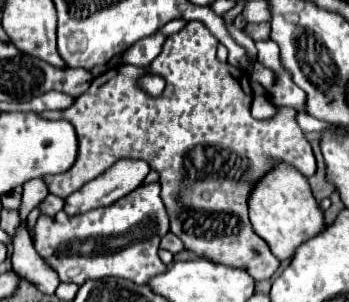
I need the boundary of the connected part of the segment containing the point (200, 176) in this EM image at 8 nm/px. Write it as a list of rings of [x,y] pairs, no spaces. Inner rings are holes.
[[[186,22],[180,32],[170,34],[164,40],[162,52],[154,58],[149,67],[138,68],[123,64],[118,68],[110,68],[108,72],[94,78],[90,88],[82,96],[78,96],[70,108],[40,112],[42,118],[68,120],[78,134],[78,158],[74,166],[64,174],[42,176],[42,180],[54,196],[68,198],[72,192],[82,188],[88,180],[100,176],[118,160],[144,160],[150,164],[152,170],[160,174],[160,196],[170,218],[170,232],[174,232],[182,240],[182,244],[200,258],[224,262],[230,266],[244,266],[260,282],[268,280],[278,270],[280,260],[270,252],[268,244],[252,230],[252,224],[248,220],[248,198],[260,178],[264,178],[276,164],[290,164],[306,178],[310,178],[316,172],[316,158],[310,142],[306,140],[302,128],[296,122],[296,110],[288,106],[278,106],[276,114],[268,120],[252,118],[250,106],[254,96],[250,88],[250,78],[244,70],[230,64],[222,64],[216,58],[218,44],[218,38],[212,36],[202,22]],[[147,73],[164,76],[164,96],[152,98],[138,88],[138,79]],[[254,250],[258,250],[260,256],[256,256]]]

